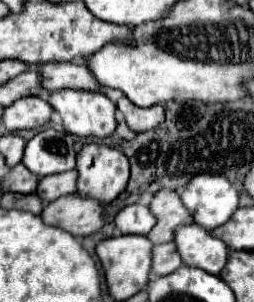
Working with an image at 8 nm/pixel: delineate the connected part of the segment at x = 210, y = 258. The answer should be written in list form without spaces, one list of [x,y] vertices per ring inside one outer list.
[[[198,224],[178,226],[174,238],[186,266],[202,268],[218,276],[230,258],[230,248]]]

